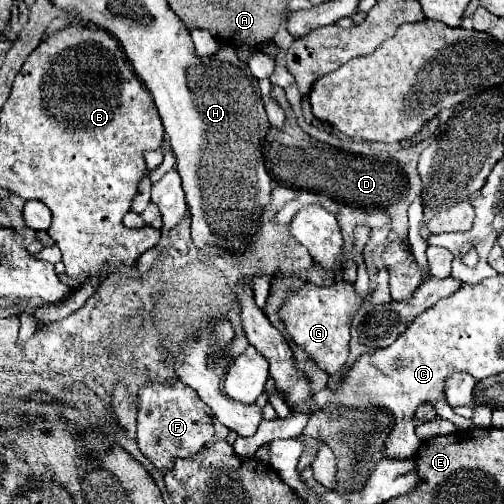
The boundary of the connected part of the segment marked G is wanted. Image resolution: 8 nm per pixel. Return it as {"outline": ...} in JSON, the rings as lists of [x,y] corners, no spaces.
{"outline":[[[345,280],[335,282],[333,286],[315,286],[305,284],[303,290],[297,294],[291,294],[285,300],[285,306],[281,308],[283,322],[287,326],[289,336],[297,346],[301,346],[321,370],[325,370],[329,376],[339,374],[347,362],[349,354],[349,326],[359,310],[363,300],[355,294],[353,284],[347,284]]]}

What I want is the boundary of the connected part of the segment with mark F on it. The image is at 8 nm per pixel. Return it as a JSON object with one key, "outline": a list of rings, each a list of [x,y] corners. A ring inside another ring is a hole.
{"outline":[[[183,382],[145,384],[139,388],[137,404],[137,444],[145,458],[153,462],[159,472],[171,470],[175,458],[189,458],[213,440],[211,408]]]}

